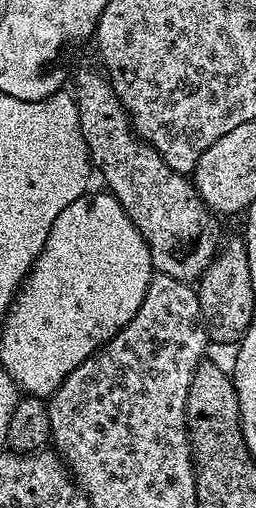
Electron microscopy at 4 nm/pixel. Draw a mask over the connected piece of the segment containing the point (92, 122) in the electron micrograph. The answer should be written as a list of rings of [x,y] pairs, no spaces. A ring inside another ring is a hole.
[[[81,66],[77,70],[77,75],[72,75],[71,93],[77,100],[77,107],[79,108],[79,128],[83,132],[83,140],[89,149],[90,163],[101,173],[101,178],[106,182],[108,193],[112,194],[114,198],[119,200],[119,204],[123,208],[123,212],[127,212],[127,216],[131,220],[131,224],[135,224],[135,228],[139,228],[139,236],[143,236],[143,240],[147,244],[147,248],[151,252],[151,260],[153,261],[153,268],[156,273],[166,274],[167,276],[175,276],[175,280],[183,280],[190,284],[196,283],[200,276],[211,264],[211,260],[219,252],[219,247],[223,241],[223,233],[217,227],[218,219],[214,217],[208,206],[202,202],[201,197],[197,195],[197,190],[193,186],[192,181],[186,175],[175,172],[167,164],[167,160],[163,160],[163,156],[159,156],[159,152],[153,147],[152,142],[140,137],[136,130],[133,129],[133,124],[129,116],[128,110],[123,108],[123,104],[117,98],[117,93],[113,91],[113,83],[109,81],[108,77],[100,69],[92,70],[89,66]]]

